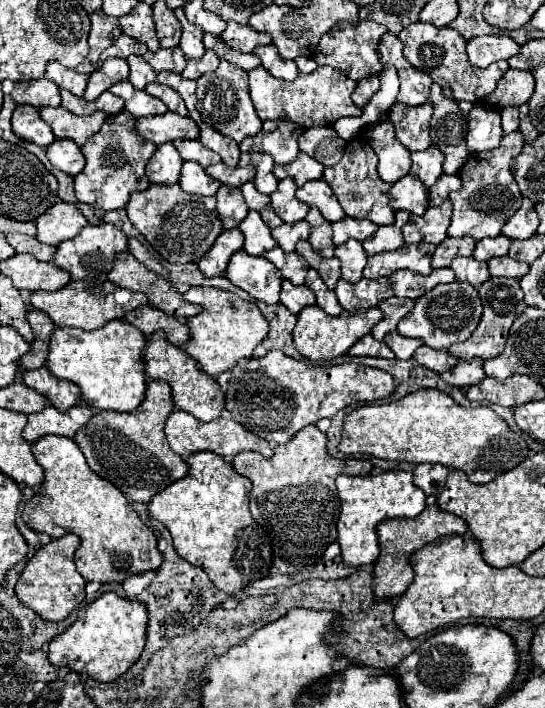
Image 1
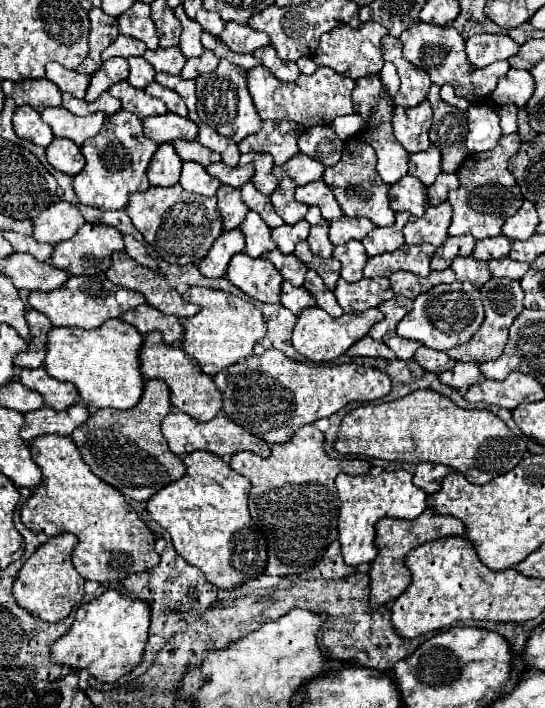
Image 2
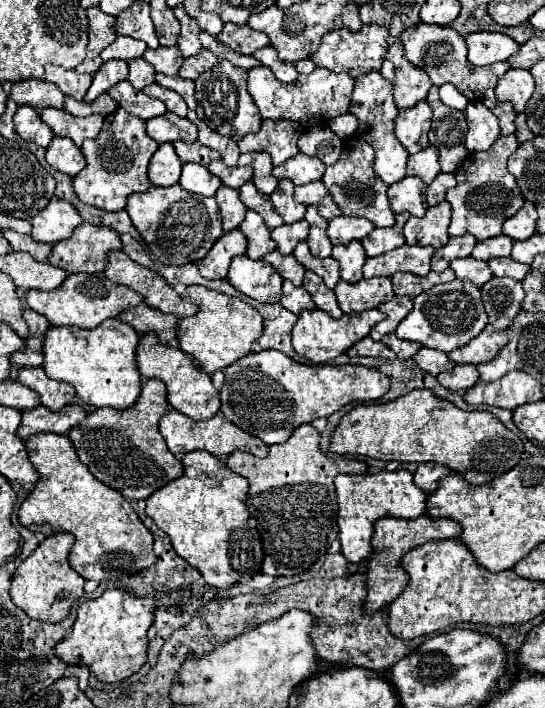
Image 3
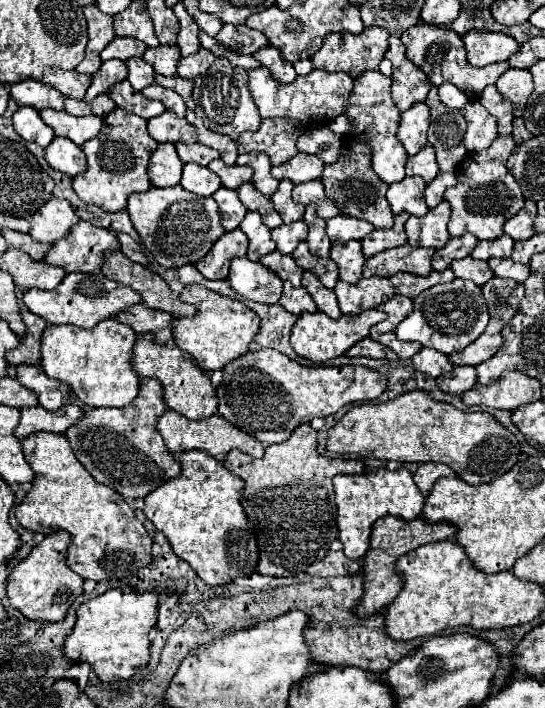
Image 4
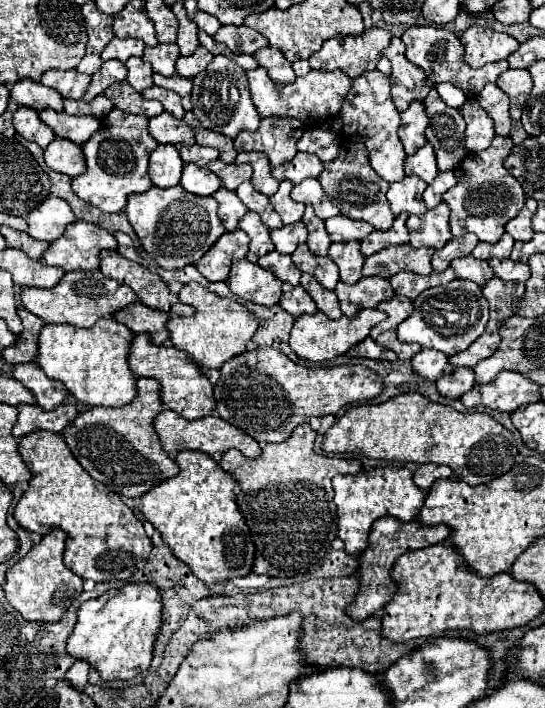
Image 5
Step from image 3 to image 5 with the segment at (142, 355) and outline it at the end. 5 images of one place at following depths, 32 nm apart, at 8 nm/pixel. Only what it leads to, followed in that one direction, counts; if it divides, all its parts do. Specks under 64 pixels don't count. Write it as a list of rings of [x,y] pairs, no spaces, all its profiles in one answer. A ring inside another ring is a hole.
[[[136,334],[130,344],[130,358],[128,366],[136,376],[154,378],[160,382],[160,400],[168,410],[174,410],[178,416],[196,420],[206,418],[214,412],[214,396],[212,396],[212,384],[202,374],[202,370],[190,360],[190,356],[174,346],[154,346],[150,344],[150,336]]]

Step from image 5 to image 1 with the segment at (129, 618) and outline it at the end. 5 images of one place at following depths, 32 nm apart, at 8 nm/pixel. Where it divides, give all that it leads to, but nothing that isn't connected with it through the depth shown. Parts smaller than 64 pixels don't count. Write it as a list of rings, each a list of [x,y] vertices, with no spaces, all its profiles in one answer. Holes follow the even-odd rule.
[[[106,592],[100,598],[96,598],[94,604],[80,608],[76,622],[62,636],[56,636],[50,642],[50,654],[48,654],[50,662],[56,666],[68,666],[78,674],[88,672],[88,676],[98,682],[114,682],[124,672],[128,672],[134,662],[138,662],[146,642],[146,626],[148,626],[148,610],[144,604],[126,600],[114,592]]]

